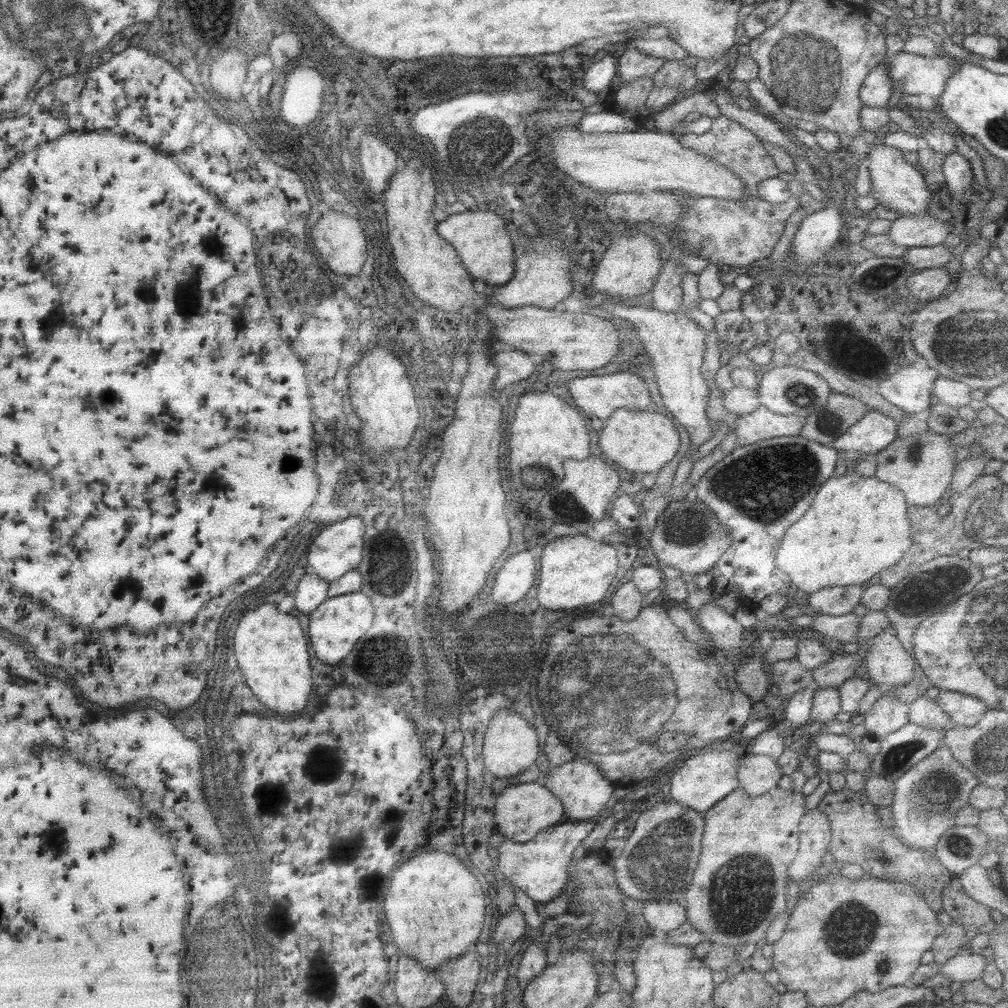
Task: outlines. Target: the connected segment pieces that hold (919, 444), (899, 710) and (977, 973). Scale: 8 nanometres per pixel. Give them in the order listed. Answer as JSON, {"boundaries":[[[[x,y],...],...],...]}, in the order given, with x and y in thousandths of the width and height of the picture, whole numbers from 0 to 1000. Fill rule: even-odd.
{"boundaries":[[[[916,429],[897,436],[888,435],[867,451],[870,459],[867,473],[890,484],[896,490],[900,502],[920,503],[928,500],[938,490],[948,461],[948,447],[942,442],[939,432],[921,432]]],[[[874,689],[856,709],[859,730],[874,734],[901,716],[901,697]]],[[[951,944],[932,958],[931,965],[941,972],[941,975],[959,975],[973,970],[979,952],[981,952],[979,945]]]]}

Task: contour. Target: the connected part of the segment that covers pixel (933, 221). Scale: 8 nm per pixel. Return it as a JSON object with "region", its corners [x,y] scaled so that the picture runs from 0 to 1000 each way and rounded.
{"region":[[[922,212],[918,214],[894,214],[883,219],[879,233],[890,244],[923,245],[935,242],[940,232],[940,224]]]}

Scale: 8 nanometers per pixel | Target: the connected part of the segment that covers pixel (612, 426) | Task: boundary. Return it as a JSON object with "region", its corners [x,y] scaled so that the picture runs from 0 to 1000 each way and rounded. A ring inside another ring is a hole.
{"region":[[[613,405],[597,420],[598,423],[592,429],[592,442],[597,456],[612,460],[631,473],[656,466],[672,448],[675,437],[671,423],[656,406],[644,409],[642,406],[626,408]]]}

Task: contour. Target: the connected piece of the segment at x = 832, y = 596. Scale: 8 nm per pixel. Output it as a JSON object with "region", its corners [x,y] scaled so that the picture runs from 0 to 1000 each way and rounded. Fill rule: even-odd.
{"region":[[[854,580],[813,583],[801,593],[801,601],[809,608],[820,611],[840,609],[853,597]]]}

